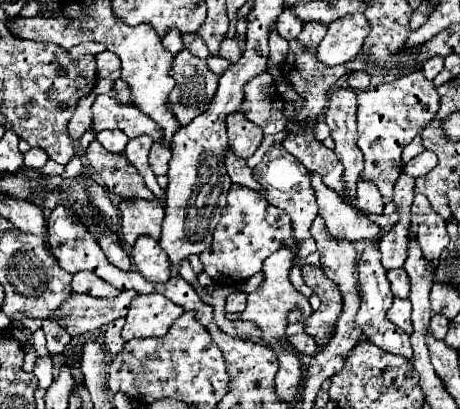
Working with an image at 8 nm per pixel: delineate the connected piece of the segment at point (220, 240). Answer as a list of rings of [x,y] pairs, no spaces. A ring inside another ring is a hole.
[[[231,185],[223,217],[213,233],[213,243],[199,257],[205,265],[205,273],[217,285],[237,285],[261,271],[263,261],[279,249],[279,245],[289,245],[291,251],[295,251],[295,241],[291,241],[291,219],[287,213],[269,205],[259,191],[247,189],[245,185]]]

